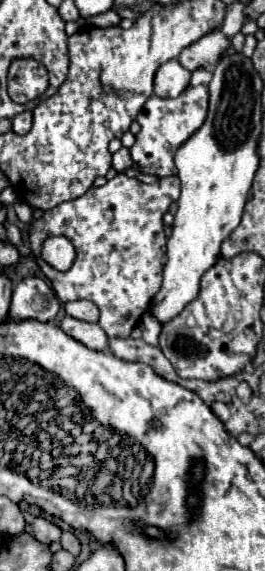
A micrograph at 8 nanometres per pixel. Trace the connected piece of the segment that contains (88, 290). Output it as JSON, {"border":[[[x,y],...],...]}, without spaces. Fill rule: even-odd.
{"border":[[[119,172],[105,186],[93,186],[77,200],[63,202],[47,210],[31,224],[29,248],[41,272],[53,284],[61,302],[91,300],[101,310],[99,324],[107,336],[129,338],[151,298],[159,292],[165,262],[163,214],[179,198],[179,178],[161,178],[155,184],[143,184]],[[49,236],[65,236],[75,246],[75,262],[67,272],[59,272],[41,258],[43,242]]]}

